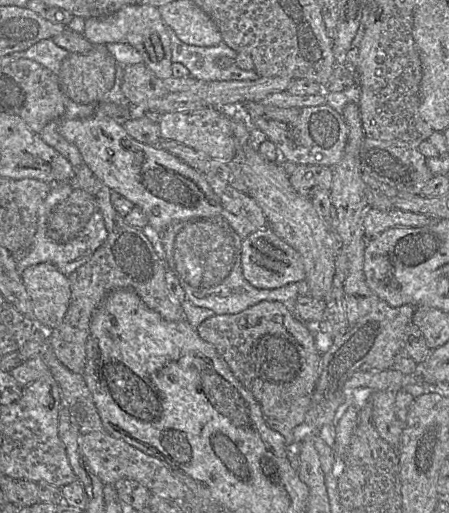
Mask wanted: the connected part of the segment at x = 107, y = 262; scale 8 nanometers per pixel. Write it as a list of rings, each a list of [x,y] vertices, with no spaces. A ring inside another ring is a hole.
[[[84,163],[76,168],[70,184],[73,189],[80,188],[94,197],[108,233],[105,242],[91,258],[68,276],[71,290],[69,306],[61,324],[50,331],[50,345],[59,362],[71,372],[83,374],[91,318],[111,292],[119,289],[134,291],[151,310],[166,321],[185,320],[185,314],[182,305],[169,296],[164,261],[158,256],[153,243],[143,230],[129,226],[114,209],[110,200],[111,189]]]

